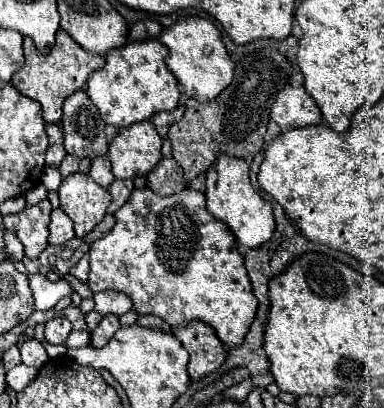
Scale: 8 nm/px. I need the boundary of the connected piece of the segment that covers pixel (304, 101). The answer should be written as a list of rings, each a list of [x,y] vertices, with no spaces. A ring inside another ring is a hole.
[[[303,86],[283,88],[271,106],[271,116],[283,130],[323,122],[319,106]]]

